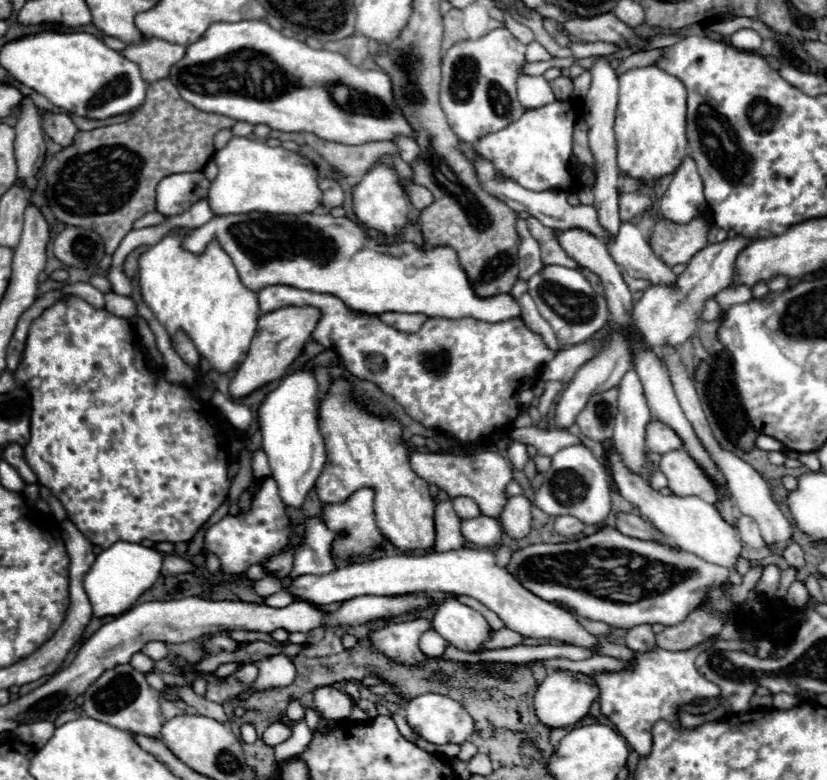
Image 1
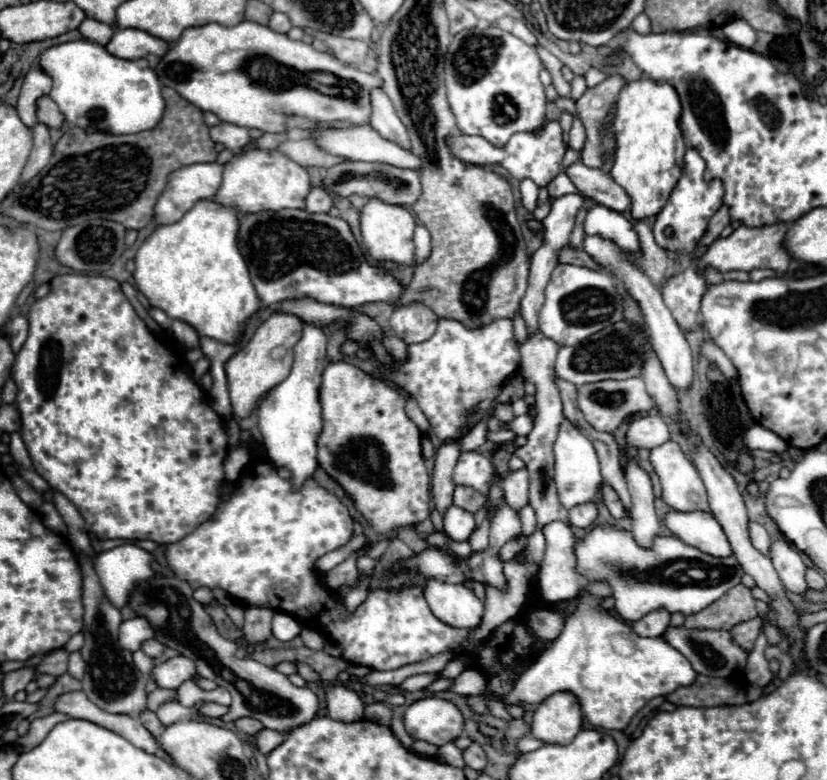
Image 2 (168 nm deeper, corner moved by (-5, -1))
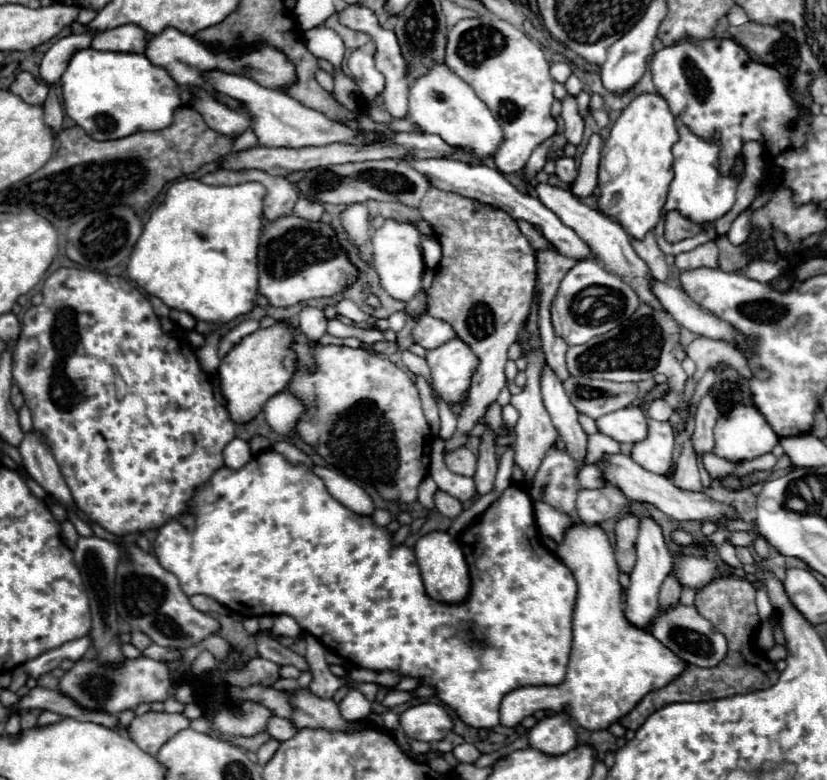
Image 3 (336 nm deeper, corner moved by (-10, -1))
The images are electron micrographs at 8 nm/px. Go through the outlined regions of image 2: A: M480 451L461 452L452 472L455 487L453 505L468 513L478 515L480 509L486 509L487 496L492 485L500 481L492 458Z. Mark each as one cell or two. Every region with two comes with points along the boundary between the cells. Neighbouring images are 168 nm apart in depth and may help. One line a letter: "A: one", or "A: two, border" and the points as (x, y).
A: two, border (457, 486), (461, 484), (475, 488), (486, 497)

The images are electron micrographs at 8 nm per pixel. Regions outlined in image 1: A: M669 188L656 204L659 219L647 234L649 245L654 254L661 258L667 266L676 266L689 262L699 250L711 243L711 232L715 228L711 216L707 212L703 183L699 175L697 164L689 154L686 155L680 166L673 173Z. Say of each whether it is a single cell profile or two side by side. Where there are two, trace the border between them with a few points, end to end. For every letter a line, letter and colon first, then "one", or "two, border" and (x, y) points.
A: two, border (705, 213), (686, 223), (671, 222), (659, 216)

